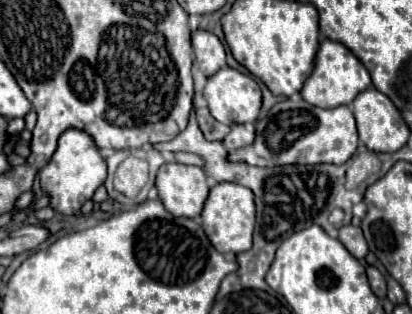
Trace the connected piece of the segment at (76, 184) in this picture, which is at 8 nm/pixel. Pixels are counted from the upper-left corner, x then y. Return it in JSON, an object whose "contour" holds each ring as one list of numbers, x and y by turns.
{"contour":[[67,130,59,138,57,152,53,154,51,162,41,170,43,174,43,186,51,196,51,206,55,212,61,214,77,214,85,200,93,198,95,190,105,182,107,176,107,164,99,156,99,150,95,148,93,140,81,132,81,130]]}

